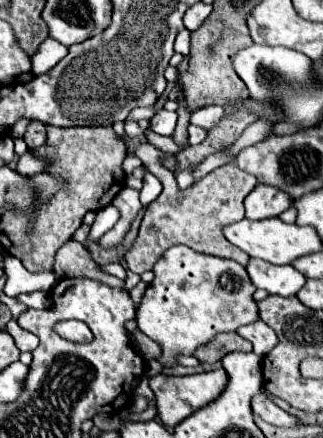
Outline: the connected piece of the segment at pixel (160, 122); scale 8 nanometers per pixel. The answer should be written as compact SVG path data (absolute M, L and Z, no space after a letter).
M159 110L153 118L151 118L151 124L149 128L161 136L171 136L173 130L175 130L175 112L169 112L169 110Z

